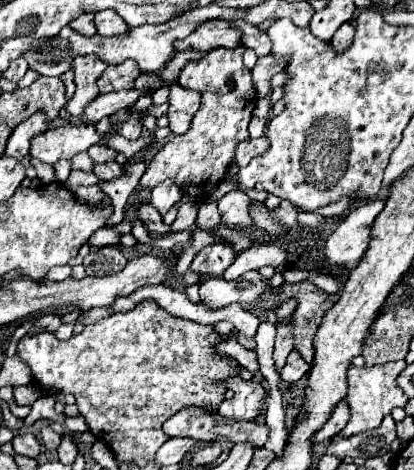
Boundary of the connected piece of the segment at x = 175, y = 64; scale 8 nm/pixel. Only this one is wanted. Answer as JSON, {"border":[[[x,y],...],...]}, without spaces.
{"border":[[[194,50],[176,52],[176,56],[174,56],[174,58],[168,62],[168,66],[160,72],[162,82],[164,82],[166,86],[174,84],[176,78],[178,78],[178,74],[180,74],[180,70],[184,68],[184,64],[186,64],[188,60],[198,60],[198,58],[202,58],[202,56],[204,56],[204,52],[194,52]]]}

